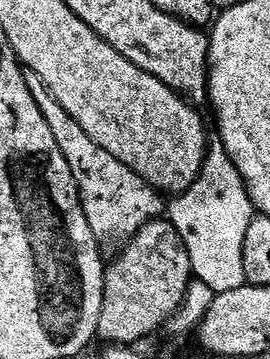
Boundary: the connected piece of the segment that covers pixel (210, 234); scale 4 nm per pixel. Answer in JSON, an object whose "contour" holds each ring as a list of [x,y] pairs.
{"contour":[[[222,144],[210,145],[199,177],[172,200],[175,201],[170,201],[169,219],[177,234],[181,234],[181,242],[185,242],[192,277],[205,282],[217,294],[243,287],[247,283],[243,261],[245,230],[249,230],[253,205],[233,158]]]}

